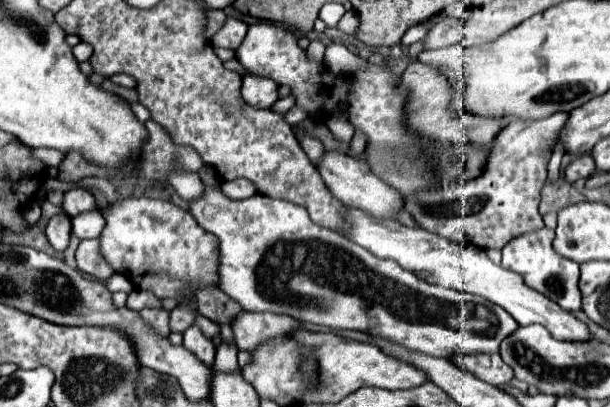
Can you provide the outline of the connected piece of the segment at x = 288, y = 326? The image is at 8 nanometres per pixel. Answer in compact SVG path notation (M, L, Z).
M246 311L238 313L232 319L230 327L234 331L238 349L244 349L244 351L254 351L258 343L266 339L288 335L300 329L298 321L292 317L284 317L278 313L246 313Z

